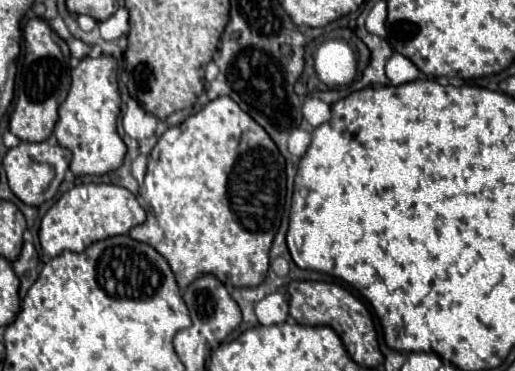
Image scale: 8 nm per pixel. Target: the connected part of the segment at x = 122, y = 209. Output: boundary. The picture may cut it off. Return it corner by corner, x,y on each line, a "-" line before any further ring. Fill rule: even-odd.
83,184
65,192
49,208
41,220
39,240
43,254
55,257
65,250
81,252
85,246
99,242
101,238
129,234
129,230
141,222
145,222
145,210
127,188
115,184

